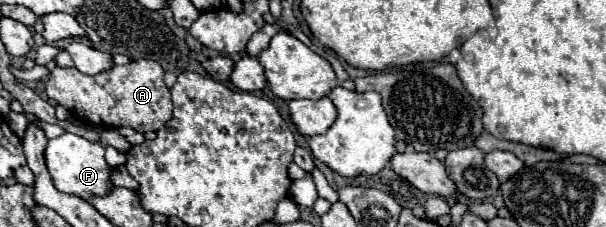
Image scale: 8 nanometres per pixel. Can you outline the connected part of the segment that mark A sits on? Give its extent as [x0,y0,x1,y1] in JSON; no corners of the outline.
[45,59,173,133]

